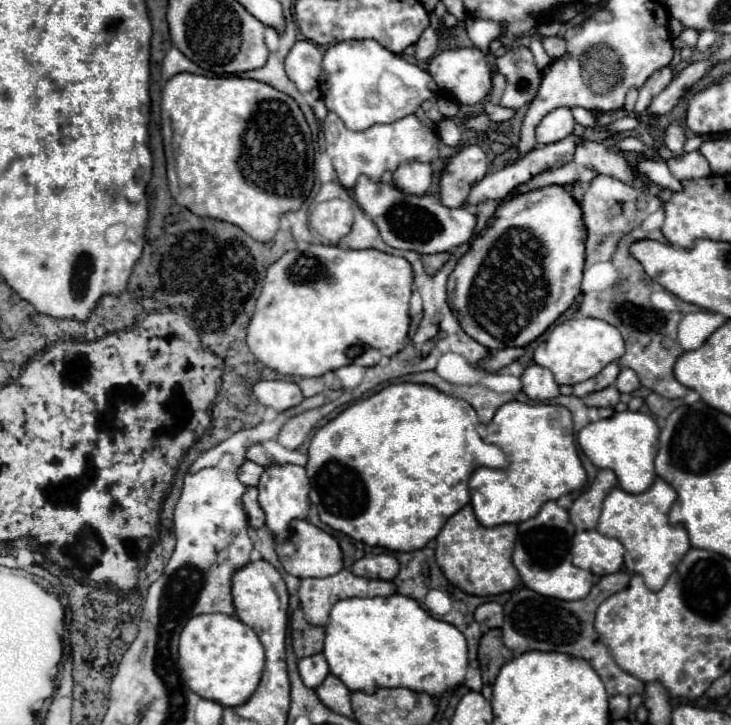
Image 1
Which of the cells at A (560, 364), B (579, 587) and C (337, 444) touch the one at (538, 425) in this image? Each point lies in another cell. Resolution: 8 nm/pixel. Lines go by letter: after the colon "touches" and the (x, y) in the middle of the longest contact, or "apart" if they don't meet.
A: apart
B: touches (538, 510)
C: touches (486, 466)

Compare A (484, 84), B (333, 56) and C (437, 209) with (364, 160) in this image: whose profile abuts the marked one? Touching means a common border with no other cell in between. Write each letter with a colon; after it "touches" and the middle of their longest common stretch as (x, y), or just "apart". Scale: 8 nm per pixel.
A: apart
B: touches (371, 125)
C: touches (366, 177)

